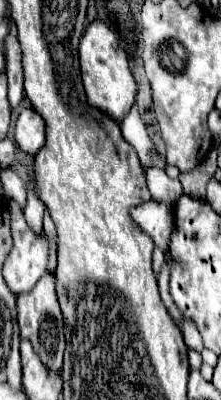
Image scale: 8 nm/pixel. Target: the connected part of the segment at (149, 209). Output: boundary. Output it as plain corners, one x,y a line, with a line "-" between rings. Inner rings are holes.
147,200
145,204
133,206
131,218
153,238
155,246
163,252
169,250
169,236
171,236
171,206
159,200

